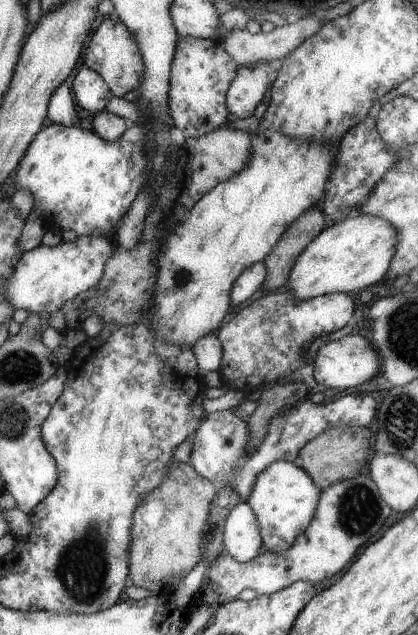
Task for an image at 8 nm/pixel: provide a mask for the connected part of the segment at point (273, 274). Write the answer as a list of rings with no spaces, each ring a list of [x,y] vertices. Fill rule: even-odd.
[[[319,205],[304,211],[283,236],[275,244],[272,252],[263,261],[268,265],[265,292],[270,293],[276,288],[282,288],[290,279],[290,272],[295,266],[295,260],[310,246],[312,240],[318,238],[326,230],[326,220]]]

